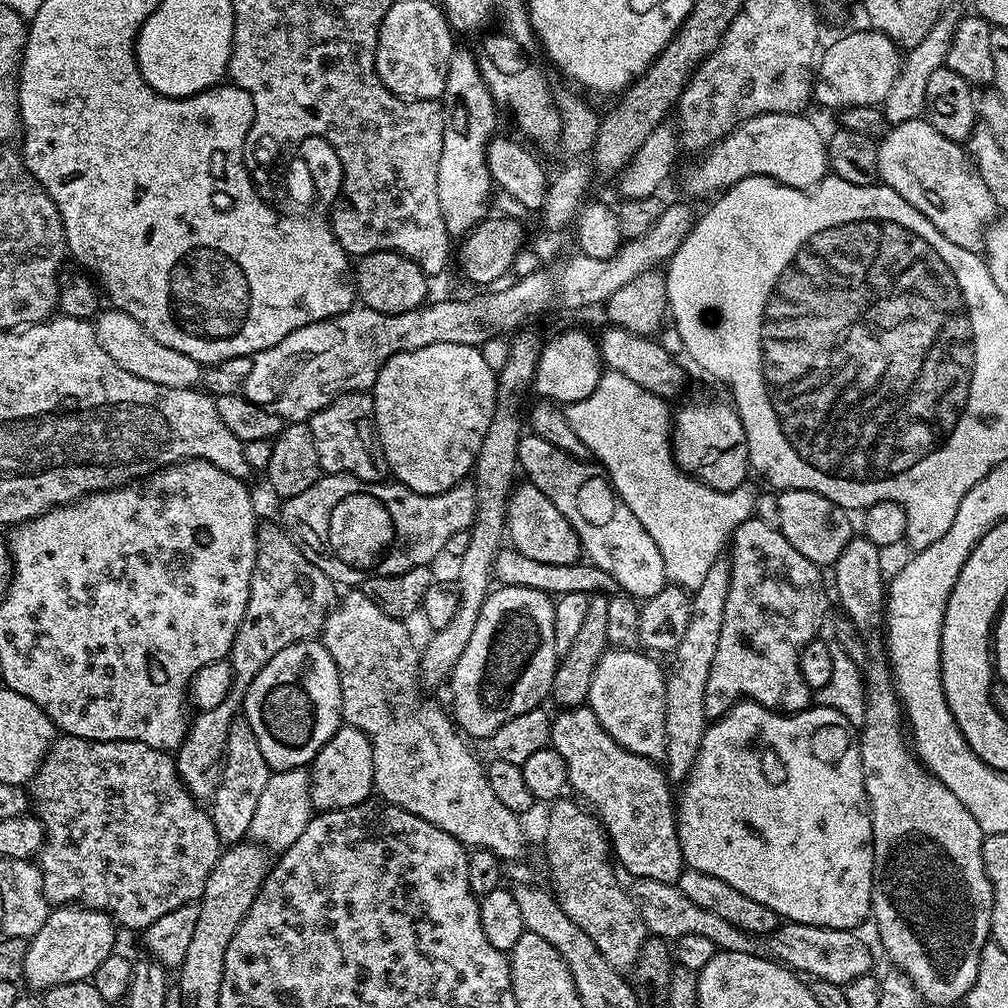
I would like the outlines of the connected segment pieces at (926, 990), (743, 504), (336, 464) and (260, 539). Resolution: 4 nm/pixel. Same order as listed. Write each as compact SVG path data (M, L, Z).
M863 534L853 535L853 538L850 542L846 542L846 548L842 550L842 554L838 554L835 564L831 565L830 572L832 572L832 580L830 576L830 584L836 587L836 596L840 599L840 604L844 607L843 615L848 621L851 622L859 630L864 637L864 645L868 651L868 663L863 665L862 668L862 677L864 679L864 725L858 730L858 739L860 741L860 757L862 758L862 774L864 775L864 789L868 795L868 811L872 813L872 845L874 846L874 866L872 867L872 910L870 913L871 919L874 921L876 919L876 932L880 935L880 944L884 947L884 952L886 955L892 959L891 963L895 967L899 968L901 972L905 972L906 975L910 978L910 982L914 982L914 986L917 991L920 992L923 1003L928 1004L957 1004L959 1005L963 1001L964 997L968 995L968 991L974 986L974 978L978 978L978 958L982 954L984 945L989 943L991 934L992 934L992 883L990 878L986 874L984 869L984 859L982 858L982 846L984 845L985 832L980 829L978 822L974 822L974 814L970 814L970 810L966 810L966 806L962 806L962 802L958 802L958 798L954 798L954 794L950 794L950 790L945 784L943 784L937 776L932 775L923 764L920 763L915 751L910 747L909 737L906 735L906 717L904 715L904 710L900 697L896 694L896 684L892 678L890 665L885 659L886 656L886 640L882 635L881 628L885 625L886 622L886 576L884 580L884 560L882 557L882 550L878 546L874 546L874 542L870 542Z
M608 370L603 373L597 388L588 398L567 405L566 411L572 429L578 438L582 438L589 453L602 465L616 489L616 495L626 506L630 506L630 510L634 510L634 518L646 526L646 534L650 534L658 550L662 550L662 562L666 566L669 581L677 588L695 590L702 586L702 582L706 582L710 566L721 559L720 550L729 543L733 530L742 522L753 519L758 488L752 482L745 482L739 484L733 492L715 492L710 485L703 484L695 476L683 471L674 459L674 416L671 411L668 413L667 406L663 399L648 393L629 378Z
M344 392L337 396L334 402L330 402L330 406L315 412L310 423L314 434L314 446L318 446L318 462L325 473L356 476L368 484L383 481L389 475L388 463L376 435L374 402L368 392Z
M261 523L256 530L256 561L250 578L248 605L230 653L233 678L230 694L226 694L222 706L213 712L197 711L191 717L188 733L174 752L181 782L200 802L211 801L218 790L224 769L226 738L230 738L230 722L241 711L244 693L252 679L274 654L278 654L278 650L286 650L286 646L300 640L319 637L328 613L338 600L337 585L322 574L299 543L279 523L276 524Z

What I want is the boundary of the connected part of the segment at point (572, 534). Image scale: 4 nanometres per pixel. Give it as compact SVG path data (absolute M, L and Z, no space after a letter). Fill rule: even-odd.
M530 482L517 483L508 497L508 522L506 525L506 536L511 547L534 558L537 562L554 564L574 564L581 559L582 549L578 534L562 518L562 510L538 490Z

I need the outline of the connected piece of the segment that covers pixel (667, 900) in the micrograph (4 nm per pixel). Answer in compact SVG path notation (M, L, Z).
M621 871L619 878L621 884L627 888L628 893L635 900L636 909L639 910L640 917L646 922L648 931L653 937L674 942L686 934L703 934L706 938L710 938L710 942L714 942L714 946L721 952L753 951L754 940L749 933L726 922L726 918L718 918L718 914L714 914L710 910L702 910L700 906L694 906L694 902L690 902L690 898L686 898L676 884L632 876L626 871Z

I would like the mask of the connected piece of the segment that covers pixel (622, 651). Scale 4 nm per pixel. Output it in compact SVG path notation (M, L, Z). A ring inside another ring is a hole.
M632 646L609 647L594 670L586 704L614 742L642 758L660 762L666 754L666 672L660 669L659 659L636 650Z

